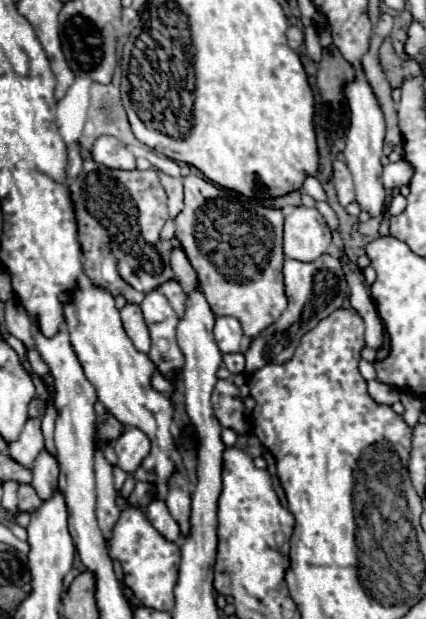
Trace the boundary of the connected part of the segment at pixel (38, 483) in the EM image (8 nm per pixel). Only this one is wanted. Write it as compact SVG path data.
M42 451L42 455L38 457L38 463L34 463L32 483L30 483L42 501L54 495L58 485L58 473L60 473L58 461L48 451Z

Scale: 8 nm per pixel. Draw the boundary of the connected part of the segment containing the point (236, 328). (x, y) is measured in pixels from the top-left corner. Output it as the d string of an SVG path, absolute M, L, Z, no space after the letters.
M216 317L214 323L214 339L222 353L236 353L240 351L242 341L242 327L234 317Z

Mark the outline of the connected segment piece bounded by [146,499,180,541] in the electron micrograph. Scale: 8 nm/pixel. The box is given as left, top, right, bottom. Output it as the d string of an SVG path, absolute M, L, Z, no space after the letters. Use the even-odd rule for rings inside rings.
M152 499L146 507L146 517L148 521L170 541L178 541L180 539L180 529L178 523L172 519L170 511L166 509L166 503L160 499Z

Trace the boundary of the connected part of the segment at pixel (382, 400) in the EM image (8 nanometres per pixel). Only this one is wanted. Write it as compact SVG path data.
M368 381L368 393L378 405L392 405L396 401L396 389L378 381Z

